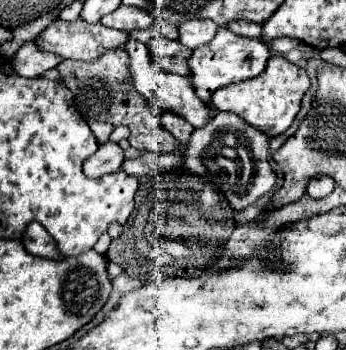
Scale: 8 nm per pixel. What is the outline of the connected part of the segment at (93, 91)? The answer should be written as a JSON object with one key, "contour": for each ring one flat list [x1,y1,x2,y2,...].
{"contour":[[106,50,100,58,96,60,90,60,90,62,76,62,76,60,62,60,58,66,56,66,58,74,60,74,60,80,66,84,66,88,72,92,72,106,76,108,76,112,84,118,84,120,98,120,98,122,108,122,112,126,128,126,132,130,130,134,130,144,136,146,136,148,142,148,142,146,156,146,158,144,158,136,160,136,160,144,164,144,166,140,166,132,160,122,160,115,162,112,168,110,160,110,156,106,152,106,142,94,136,92,136,86,132,84,132,78,130,78,130,72,128,72,128,54,124,50]]}

